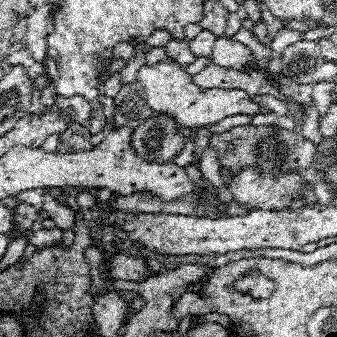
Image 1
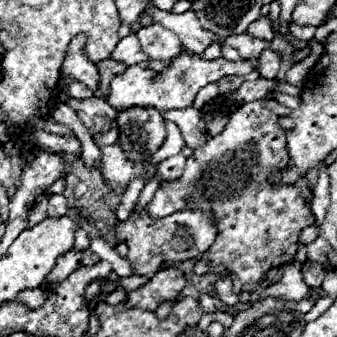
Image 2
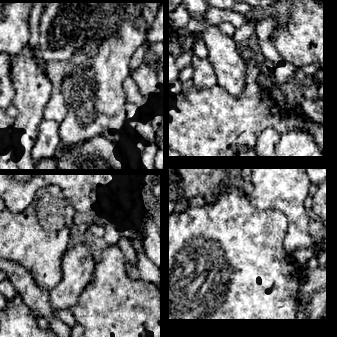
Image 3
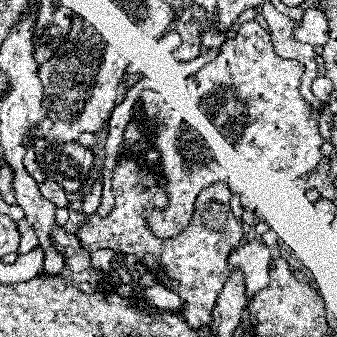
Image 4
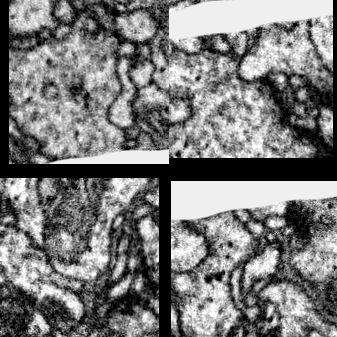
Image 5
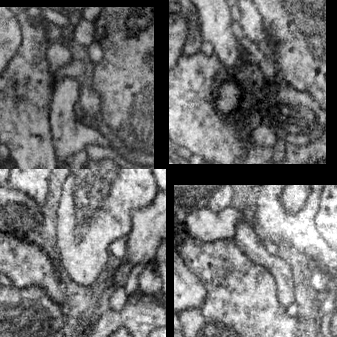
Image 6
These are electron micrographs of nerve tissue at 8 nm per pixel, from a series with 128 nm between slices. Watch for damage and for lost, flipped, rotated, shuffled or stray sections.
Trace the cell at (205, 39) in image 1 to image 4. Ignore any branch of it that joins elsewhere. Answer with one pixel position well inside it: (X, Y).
(32, 168)

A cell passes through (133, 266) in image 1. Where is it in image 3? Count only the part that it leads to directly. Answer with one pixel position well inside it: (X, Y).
(79, 267)

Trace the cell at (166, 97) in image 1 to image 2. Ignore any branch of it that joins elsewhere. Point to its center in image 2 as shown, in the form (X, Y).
(176, 88)

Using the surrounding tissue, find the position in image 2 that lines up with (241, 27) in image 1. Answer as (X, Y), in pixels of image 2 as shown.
(159, 10)

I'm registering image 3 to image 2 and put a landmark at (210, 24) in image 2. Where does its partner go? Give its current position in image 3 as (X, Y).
(77, 48)

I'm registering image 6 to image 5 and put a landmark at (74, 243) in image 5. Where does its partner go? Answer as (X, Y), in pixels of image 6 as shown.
(83, 251)

